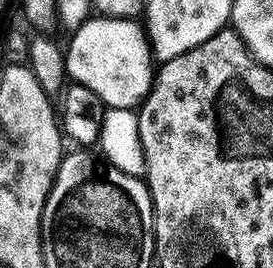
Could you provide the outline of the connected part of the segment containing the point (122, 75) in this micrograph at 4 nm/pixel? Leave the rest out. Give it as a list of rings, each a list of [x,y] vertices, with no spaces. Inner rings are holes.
[[[92,16],[77,27],[70,35],[71,43],[65,46],[66,77],[71,82],[79,82],[89,92],[97,92],[104,107],[132,109],[138,107],[151,91],[153,81],[153,55],[151,43],[147,40],[146,29],[138,21],[130,18],[104,18]]]

